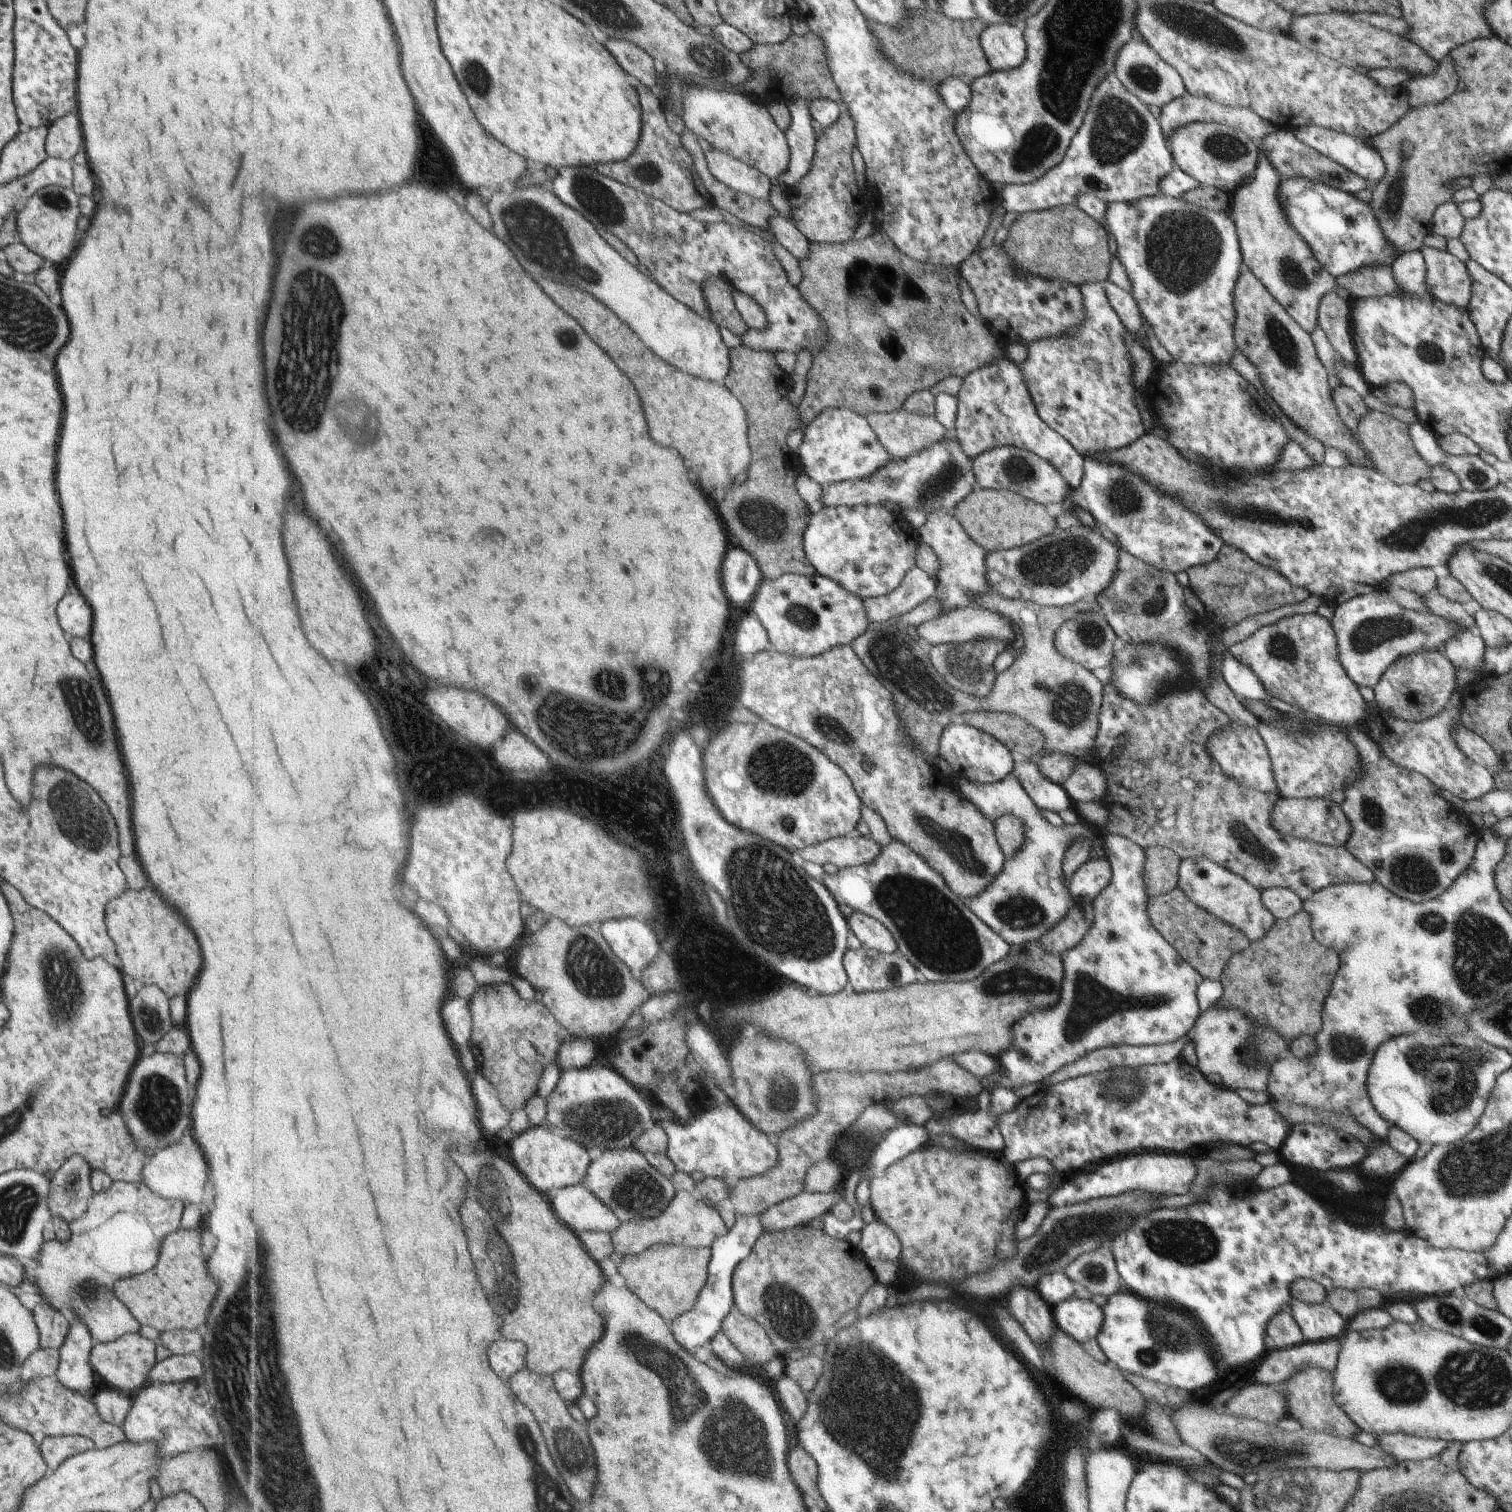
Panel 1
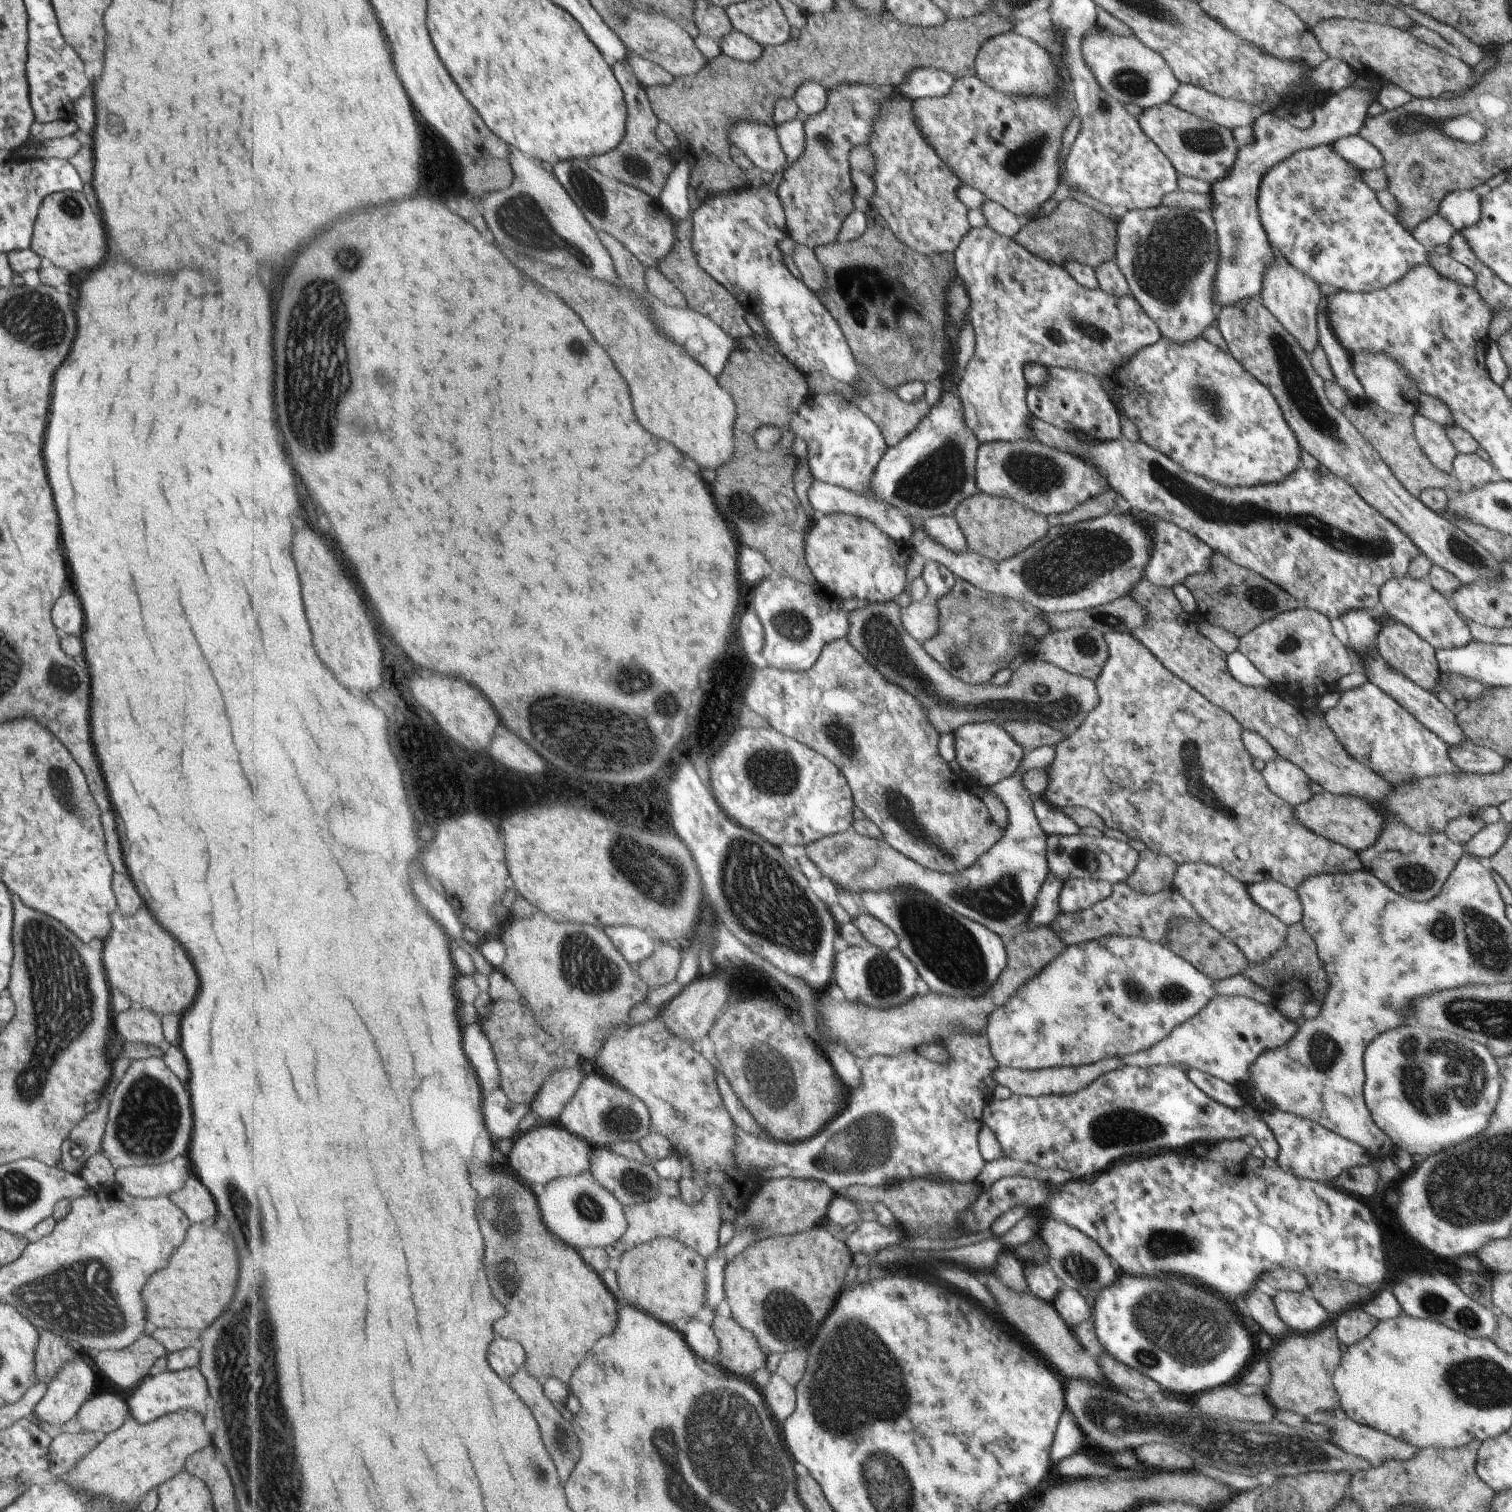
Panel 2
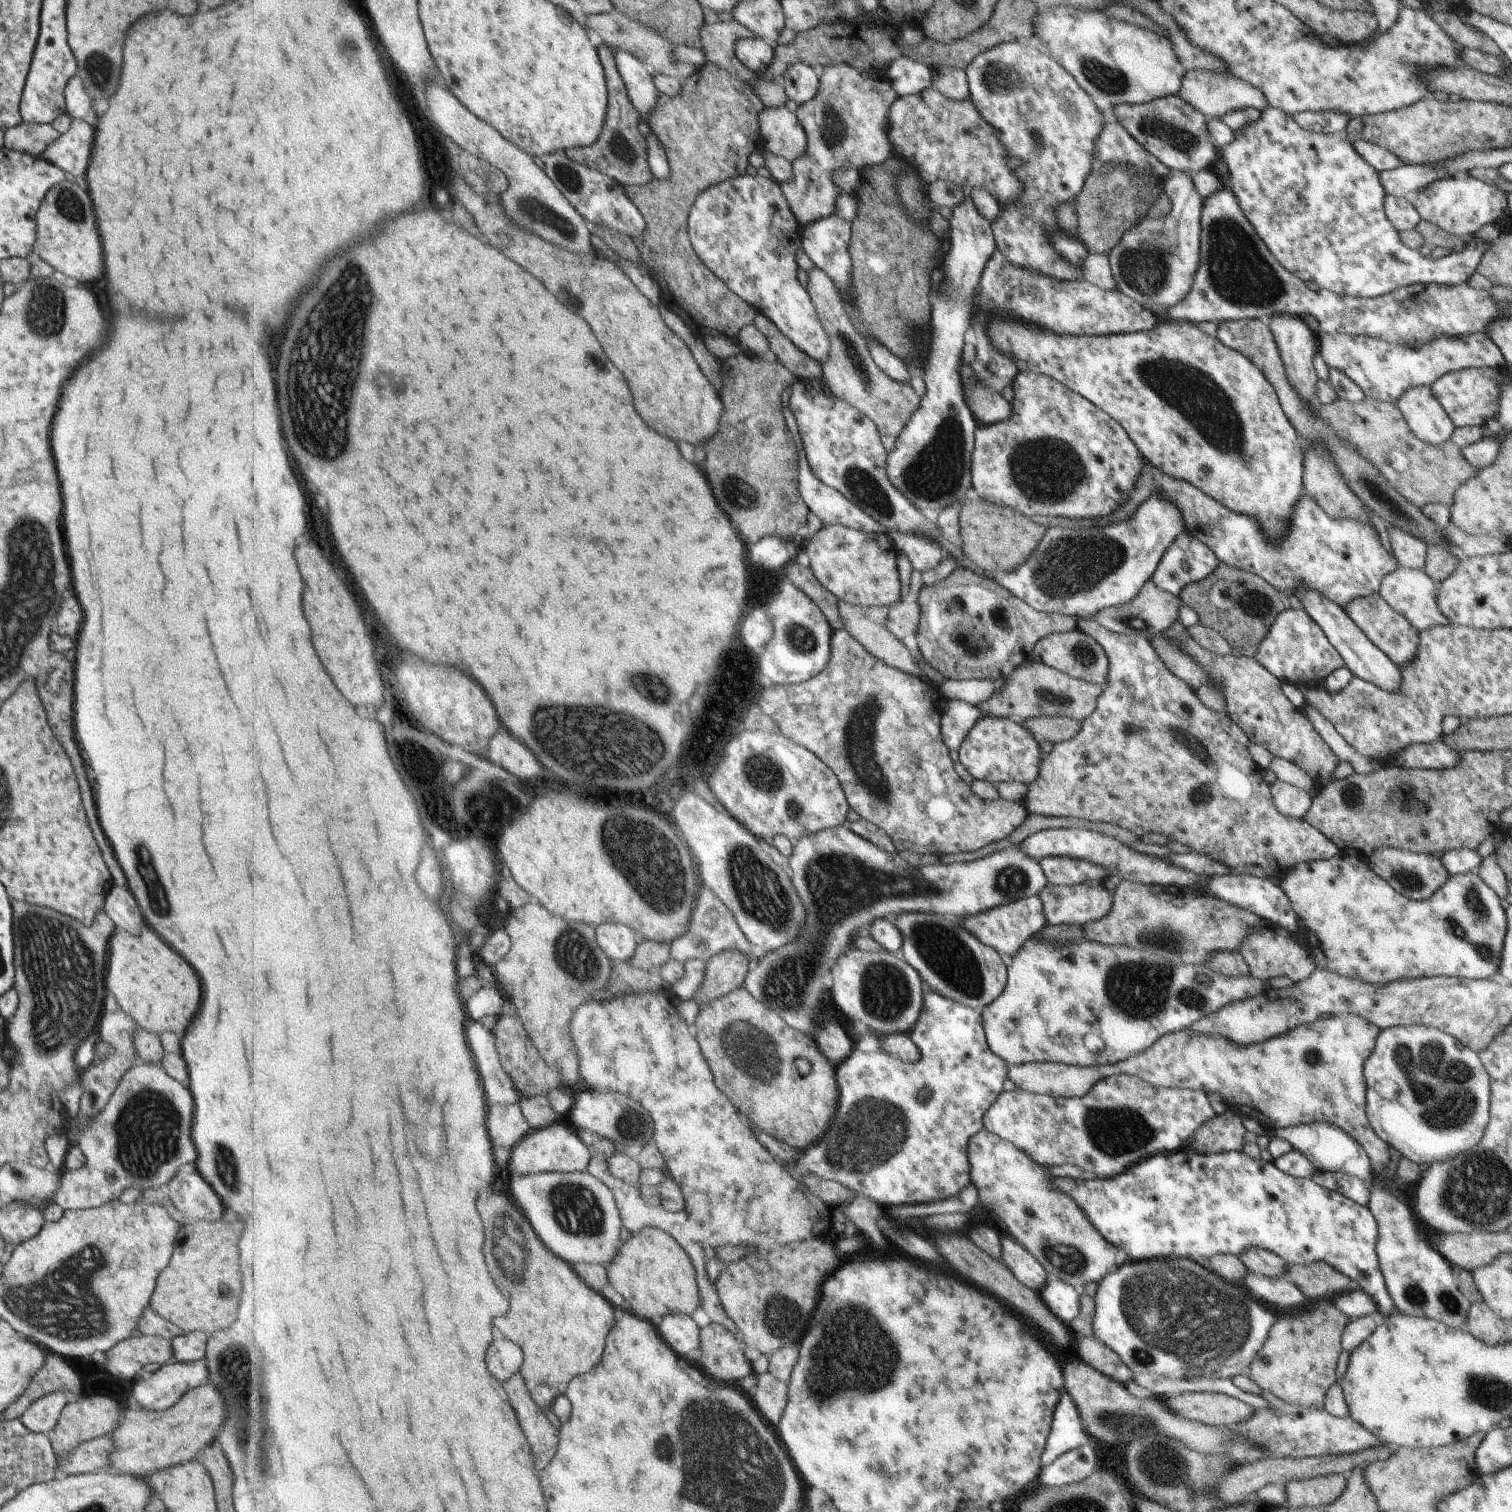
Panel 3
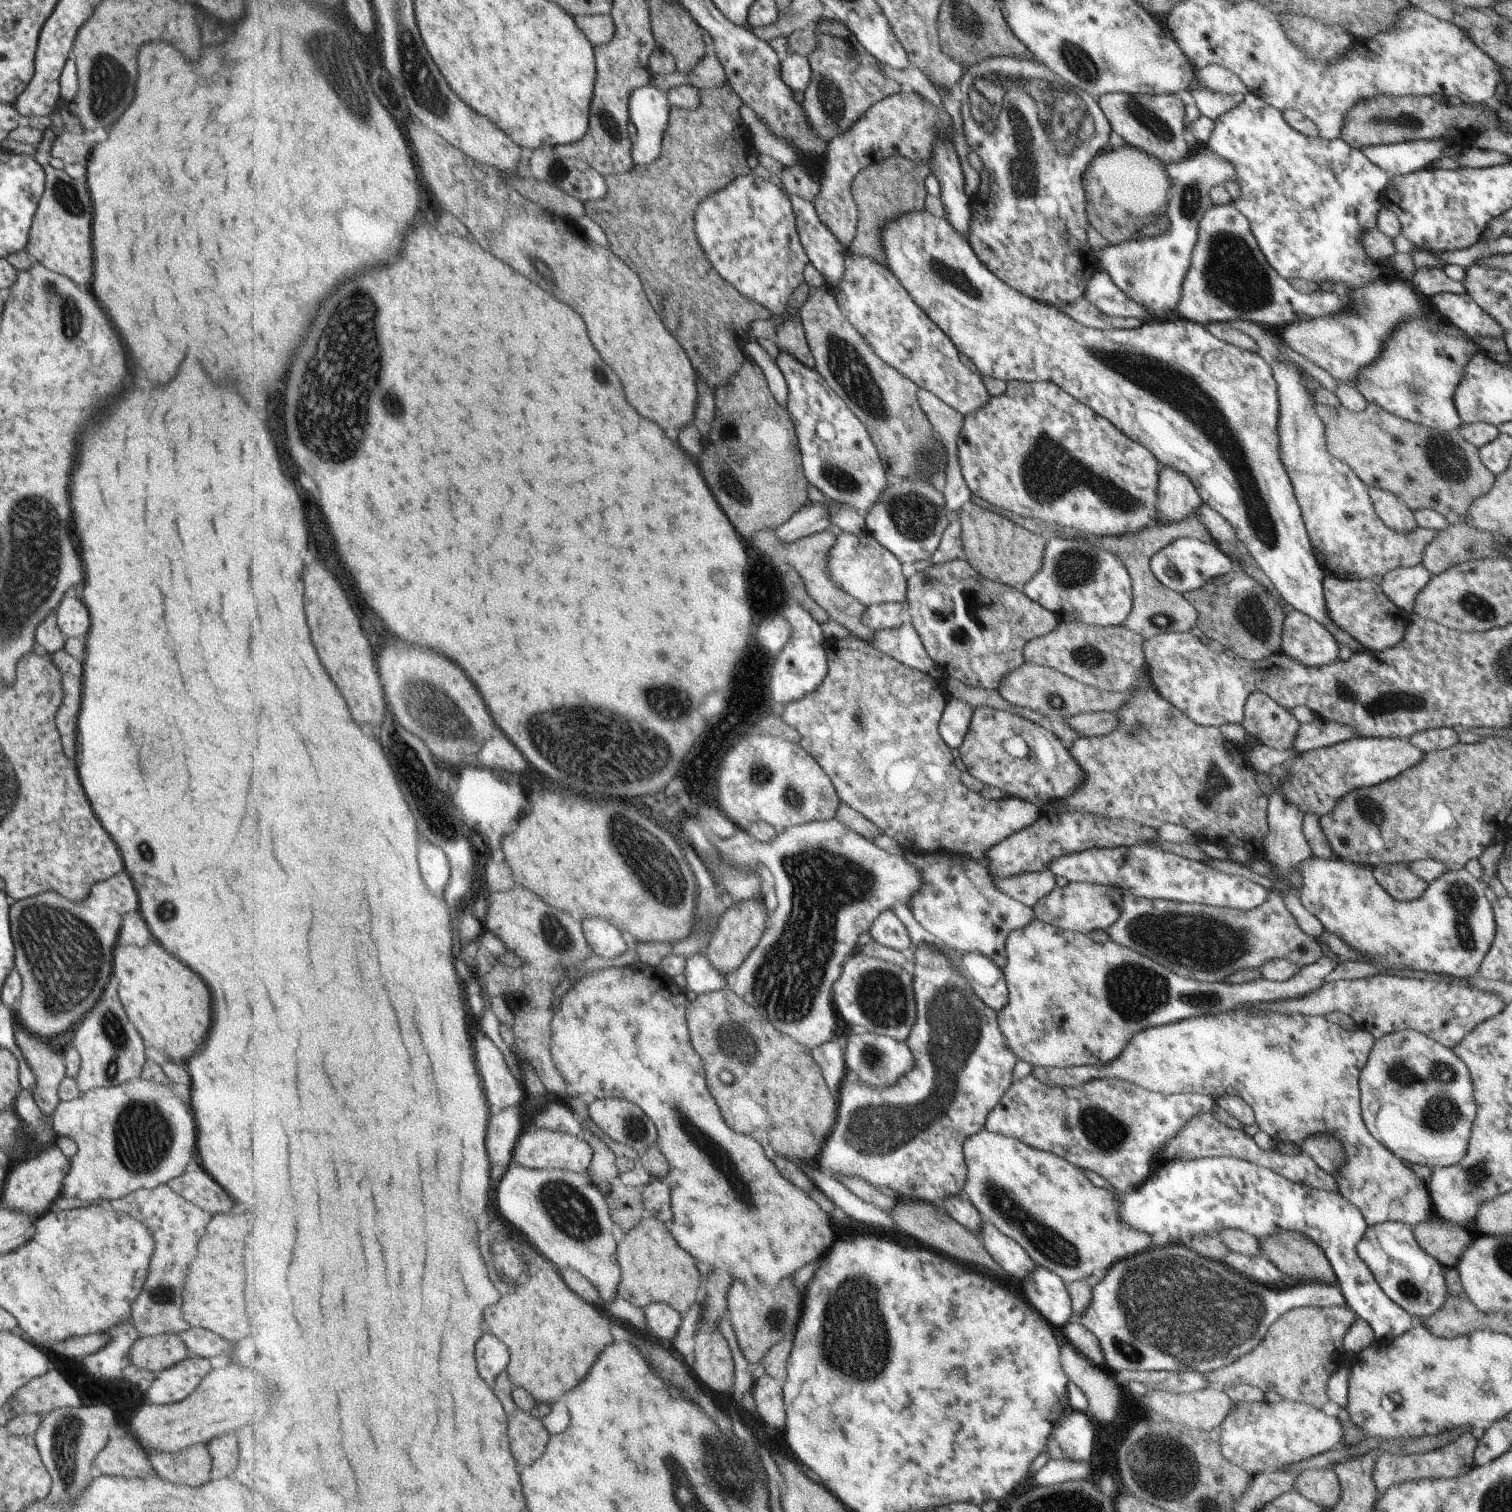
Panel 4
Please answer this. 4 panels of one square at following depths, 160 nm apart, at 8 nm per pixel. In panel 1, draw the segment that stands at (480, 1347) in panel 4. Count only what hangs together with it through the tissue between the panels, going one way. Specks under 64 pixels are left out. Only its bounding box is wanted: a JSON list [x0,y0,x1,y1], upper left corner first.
[489,1340,527,1378]

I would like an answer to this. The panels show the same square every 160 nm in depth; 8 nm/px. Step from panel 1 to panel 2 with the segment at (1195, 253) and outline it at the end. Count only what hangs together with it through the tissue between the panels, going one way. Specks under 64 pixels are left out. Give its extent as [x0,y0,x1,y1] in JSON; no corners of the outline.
[1116,205,1216,343]

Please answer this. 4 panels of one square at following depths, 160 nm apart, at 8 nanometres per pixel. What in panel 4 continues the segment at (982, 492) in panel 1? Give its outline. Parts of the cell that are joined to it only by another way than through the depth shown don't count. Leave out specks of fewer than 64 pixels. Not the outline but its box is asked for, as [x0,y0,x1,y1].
[957,505,1048,589]

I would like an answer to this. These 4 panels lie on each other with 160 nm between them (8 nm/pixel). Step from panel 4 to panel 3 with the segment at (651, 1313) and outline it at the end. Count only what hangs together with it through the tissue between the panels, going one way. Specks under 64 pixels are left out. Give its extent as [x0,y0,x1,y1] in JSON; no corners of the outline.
[657,1313,701,1358]

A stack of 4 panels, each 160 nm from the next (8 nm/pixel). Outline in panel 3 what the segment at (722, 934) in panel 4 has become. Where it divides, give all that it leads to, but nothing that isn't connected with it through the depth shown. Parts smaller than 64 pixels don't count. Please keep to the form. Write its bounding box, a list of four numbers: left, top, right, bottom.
[693,949,751,1007]

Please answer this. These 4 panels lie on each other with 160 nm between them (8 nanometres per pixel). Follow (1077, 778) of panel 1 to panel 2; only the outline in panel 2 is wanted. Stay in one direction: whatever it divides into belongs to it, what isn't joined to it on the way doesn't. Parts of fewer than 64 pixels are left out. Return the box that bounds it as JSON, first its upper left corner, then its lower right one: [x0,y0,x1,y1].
[807,746,1054,935]

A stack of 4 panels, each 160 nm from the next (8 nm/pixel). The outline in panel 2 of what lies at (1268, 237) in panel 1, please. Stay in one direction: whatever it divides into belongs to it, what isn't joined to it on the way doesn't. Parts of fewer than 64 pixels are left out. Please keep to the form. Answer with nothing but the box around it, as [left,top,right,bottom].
[1259,256,1319,354]

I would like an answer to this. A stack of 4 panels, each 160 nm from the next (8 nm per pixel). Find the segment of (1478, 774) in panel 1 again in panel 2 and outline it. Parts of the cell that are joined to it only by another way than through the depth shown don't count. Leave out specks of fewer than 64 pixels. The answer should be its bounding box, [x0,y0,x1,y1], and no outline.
[1323,681,1463,779]

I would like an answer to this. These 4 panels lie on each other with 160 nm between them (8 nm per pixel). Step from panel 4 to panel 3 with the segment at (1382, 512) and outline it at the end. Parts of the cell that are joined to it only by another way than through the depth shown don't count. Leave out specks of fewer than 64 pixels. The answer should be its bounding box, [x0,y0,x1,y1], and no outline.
[1385,524,1427,569]

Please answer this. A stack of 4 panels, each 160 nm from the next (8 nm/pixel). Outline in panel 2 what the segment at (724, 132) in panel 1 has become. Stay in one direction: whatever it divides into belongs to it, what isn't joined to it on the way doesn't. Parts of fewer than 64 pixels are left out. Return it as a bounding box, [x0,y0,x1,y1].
[732,123,788,174]

